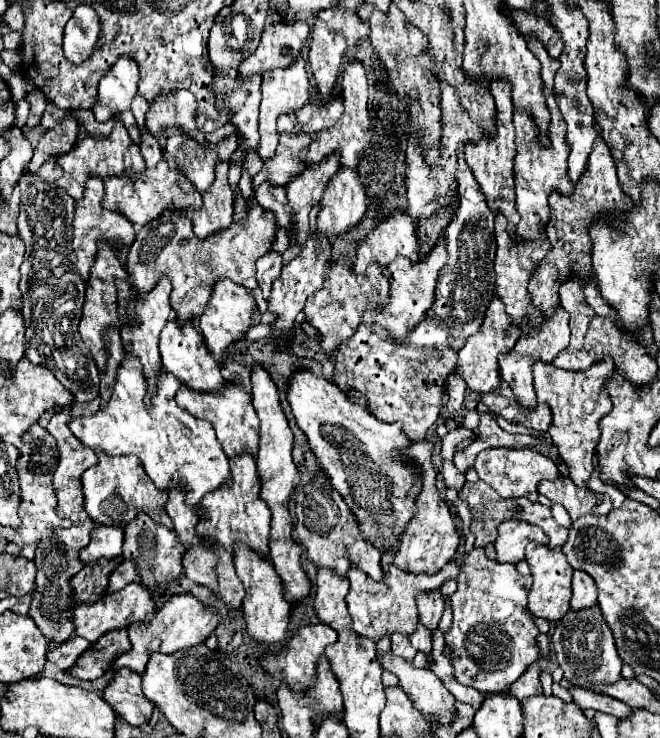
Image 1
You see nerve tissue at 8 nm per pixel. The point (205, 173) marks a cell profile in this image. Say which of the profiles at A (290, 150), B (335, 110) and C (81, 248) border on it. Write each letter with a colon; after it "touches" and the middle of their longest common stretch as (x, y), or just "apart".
A: apart
B: apart
C: apart

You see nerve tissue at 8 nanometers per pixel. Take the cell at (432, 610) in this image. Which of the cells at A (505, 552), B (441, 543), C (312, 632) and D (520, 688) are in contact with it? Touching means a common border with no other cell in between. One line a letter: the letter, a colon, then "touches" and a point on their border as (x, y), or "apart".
A: apart
B: apart
C: apart
D: apart

